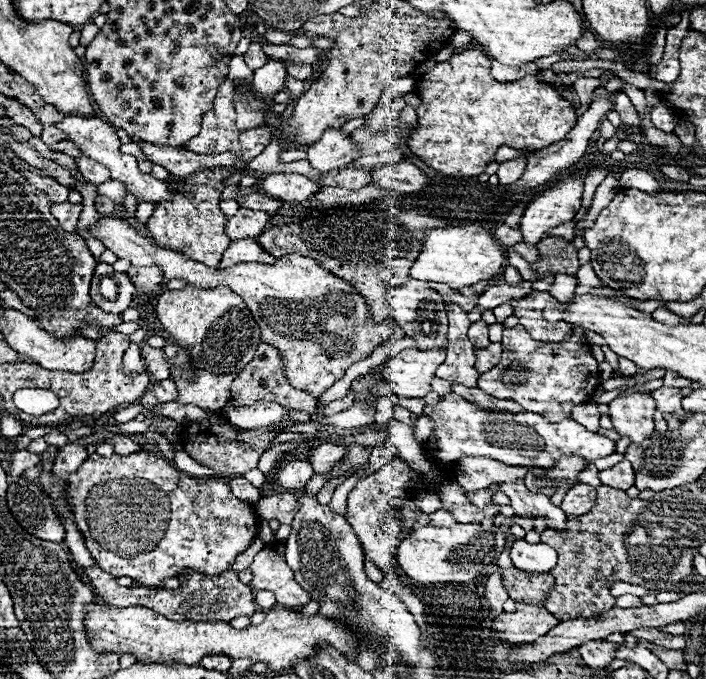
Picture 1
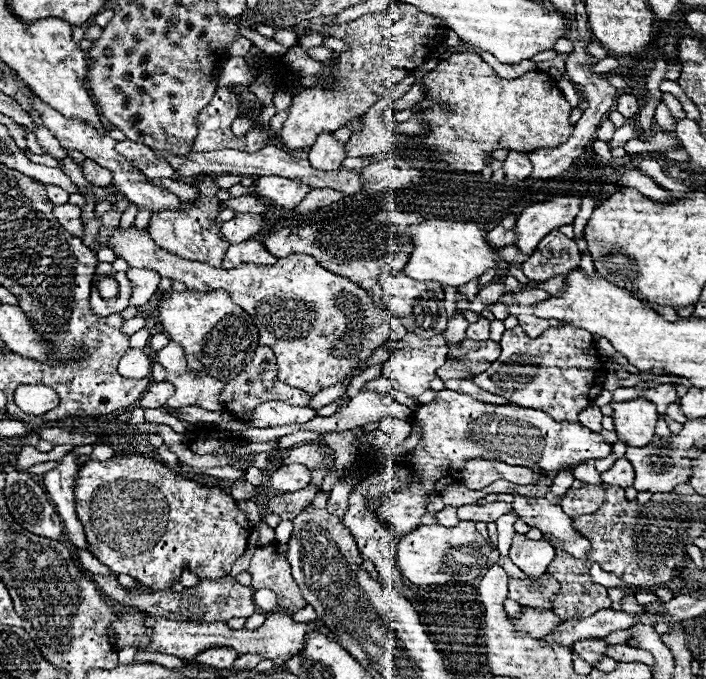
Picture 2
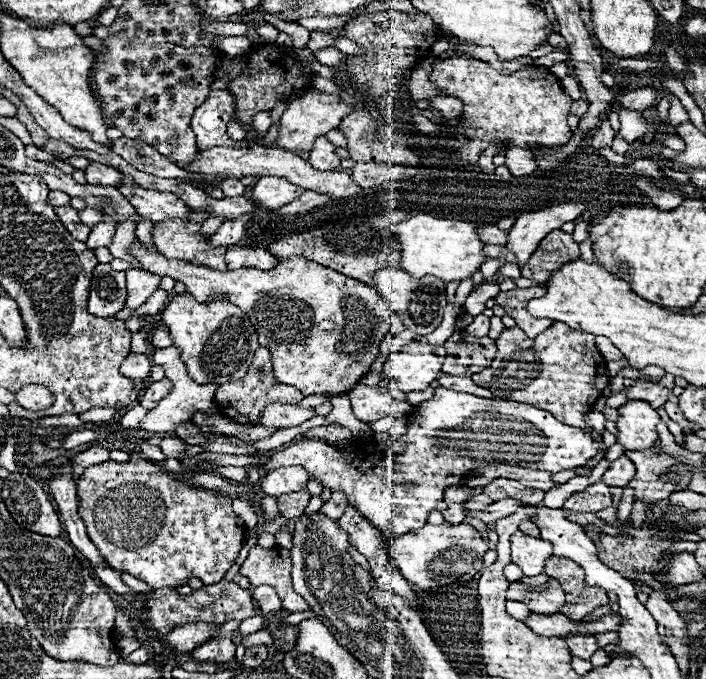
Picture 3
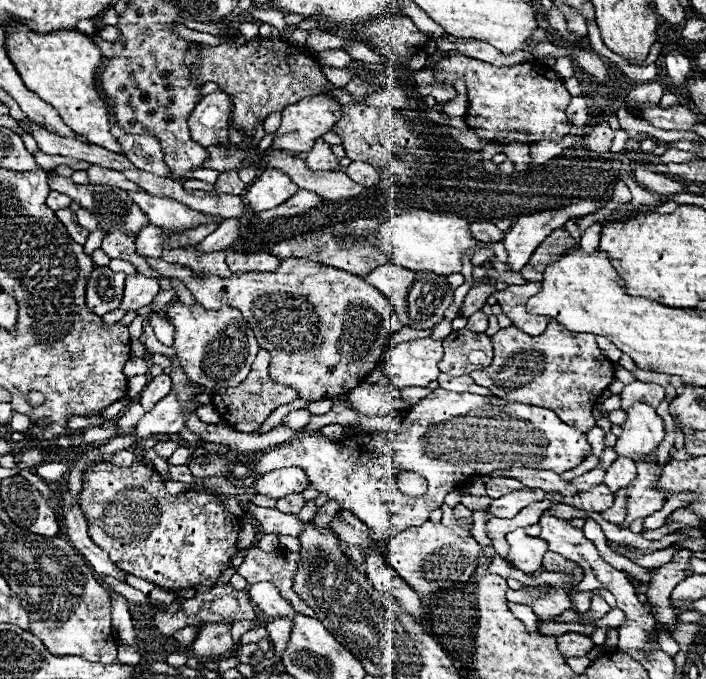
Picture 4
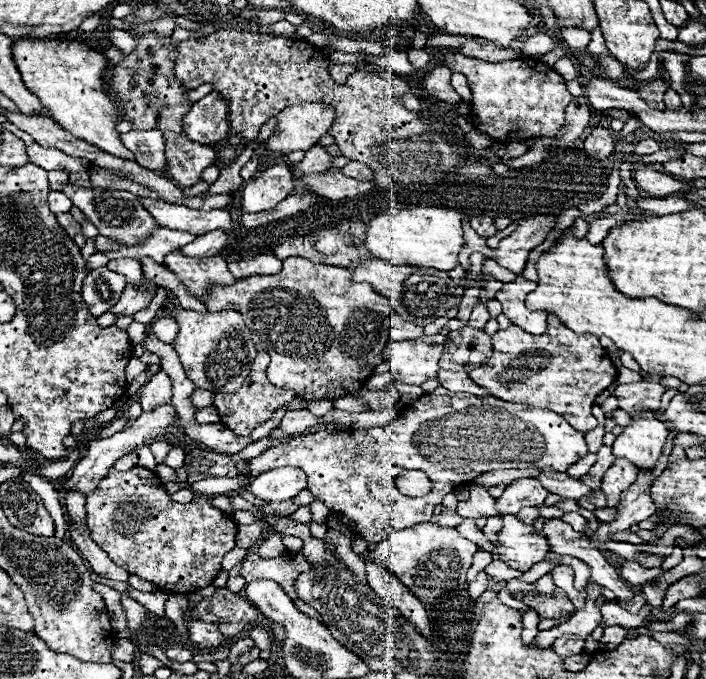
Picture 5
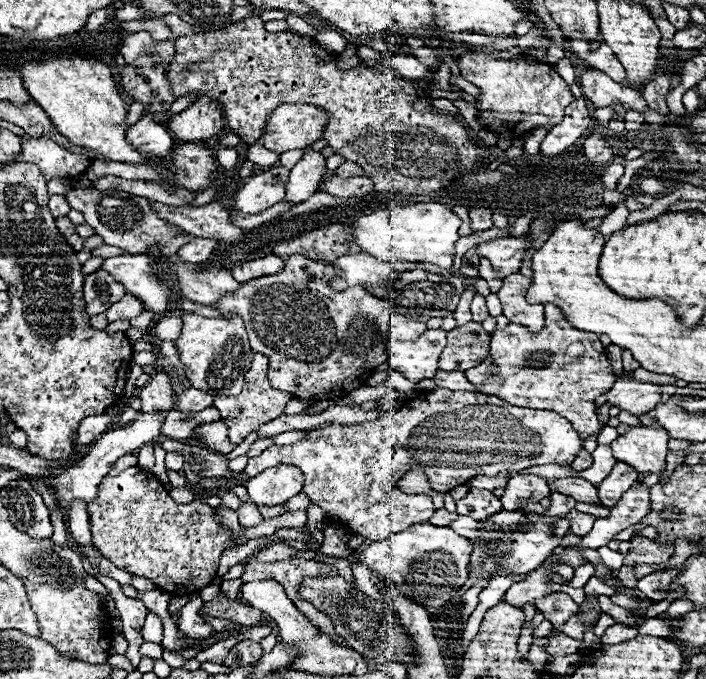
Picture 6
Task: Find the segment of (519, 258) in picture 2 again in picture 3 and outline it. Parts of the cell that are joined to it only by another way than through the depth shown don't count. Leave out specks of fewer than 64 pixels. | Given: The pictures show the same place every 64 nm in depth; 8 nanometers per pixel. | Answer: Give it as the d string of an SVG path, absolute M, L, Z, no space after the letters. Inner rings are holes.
M486 244L484 246L484 252L488 258L504 258L506 262L516 262L516 256L506 248L506 246L492 246L492 244Z

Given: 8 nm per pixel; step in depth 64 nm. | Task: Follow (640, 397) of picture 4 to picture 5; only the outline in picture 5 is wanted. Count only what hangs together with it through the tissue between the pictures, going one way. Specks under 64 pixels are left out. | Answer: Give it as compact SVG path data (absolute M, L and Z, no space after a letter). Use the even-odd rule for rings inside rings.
M640 380L632 384L620 384L612 396L618 398L620 408L626 412L636 412L636 404L642 404L654 412L660 408L660 398L664 392L666 388L662 384Z

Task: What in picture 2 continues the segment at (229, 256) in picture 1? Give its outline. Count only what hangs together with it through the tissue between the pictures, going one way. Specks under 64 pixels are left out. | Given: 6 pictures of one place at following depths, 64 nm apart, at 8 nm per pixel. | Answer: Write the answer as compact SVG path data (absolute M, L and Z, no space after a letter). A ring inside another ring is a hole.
M244 240L240 244L230 244L228 252L224 254L222 268L234 268L238 264L274 264L278 258L266 252L266 248L256 240Z

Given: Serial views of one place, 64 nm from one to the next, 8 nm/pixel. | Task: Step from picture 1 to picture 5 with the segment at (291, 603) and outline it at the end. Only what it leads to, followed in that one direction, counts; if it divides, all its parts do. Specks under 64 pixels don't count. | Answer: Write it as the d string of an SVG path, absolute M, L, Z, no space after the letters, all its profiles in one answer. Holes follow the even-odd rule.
M294 552L280 558L262 558L258 554L248 554L242 566L244 570L240 570L240 574L244 572L246 582L254 582L260 578L270 578L278 582L302 614L320 620L320 614L314 608L310 608L306 602L302 602L294 592L294 580L298 578L298 574L312 569L312 564L302 554Z

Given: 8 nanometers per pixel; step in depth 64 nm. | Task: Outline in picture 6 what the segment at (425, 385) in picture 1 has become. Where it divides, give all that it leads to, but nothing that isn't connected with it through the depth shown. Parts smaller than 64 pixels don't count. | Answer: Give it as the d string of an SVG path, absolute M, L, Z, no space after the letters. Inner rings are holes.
M426 330L414 342L388 340L388 364L392 370L398 370L410 382L420 382L424 378L434 378L438 370L438 358L446 346L444 330Z

